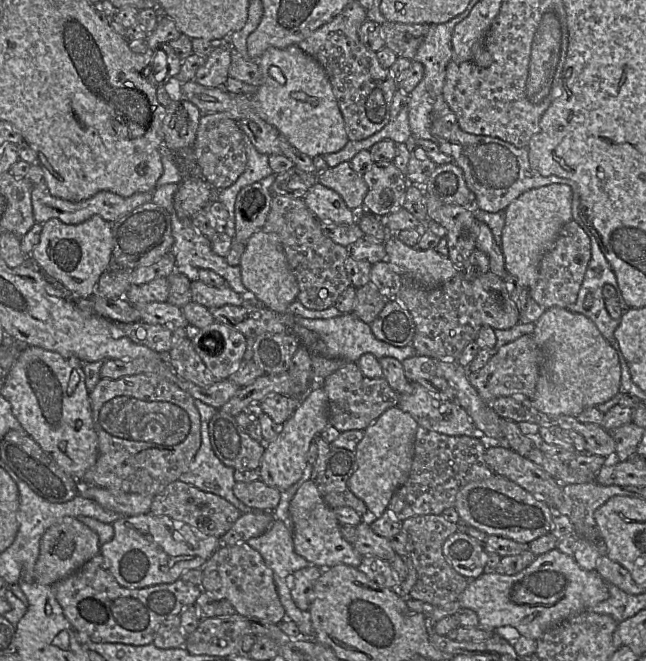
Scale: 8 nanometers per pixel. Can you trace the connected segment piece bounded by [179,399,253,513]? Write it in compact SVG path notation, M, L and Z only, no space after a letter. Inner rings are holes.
M194 399L194 404L201 417L201 445L189 465L189 470L182 474L179 480L222 497L241 513L252 512L253 508L234 495L235 469L224 465L212 449L209 422L217 409L199 399Z

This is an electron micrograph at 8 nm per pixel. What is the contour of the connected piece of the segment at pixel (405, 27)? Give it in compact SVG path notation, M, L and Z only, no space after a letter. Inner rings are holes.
M386 22L381 25L385 47L391 49L397 58L413 61L419 46L427 35L428 24L403 24Z

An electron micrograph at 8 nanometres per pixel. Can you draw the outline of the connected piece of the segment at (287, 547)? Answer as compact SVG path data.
M307 463L302 477L291 487L281 491L281 498L278 506L272 513L275 518L270 527L260 536L249 539L248 544L257 550L263 557L265 564L272 570L274 582L277 587L280 602L285 609L285 620L292 620L299 628L301 637L314 639L313 626L308 611L300 610L291 596L291 580L294 573L304 567L313 565L294 550L292 532L289 525L289 506L298 488L307 480L311 479L313 465Z

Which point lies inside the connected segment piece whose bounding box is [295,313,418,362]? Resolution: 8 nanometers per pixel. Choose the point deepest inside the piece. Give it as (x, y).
(346, 337)

